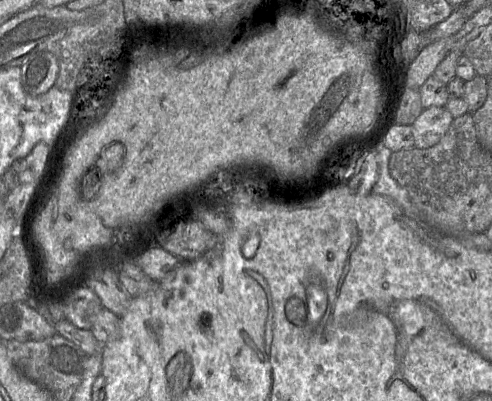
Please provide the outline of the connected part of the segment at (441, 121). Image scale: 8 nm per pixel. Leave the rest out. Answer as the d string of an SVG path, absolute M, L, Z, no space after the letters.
M445 107L423 110L412 124L414 147L424 149L436 145L448 131L454 117Z

